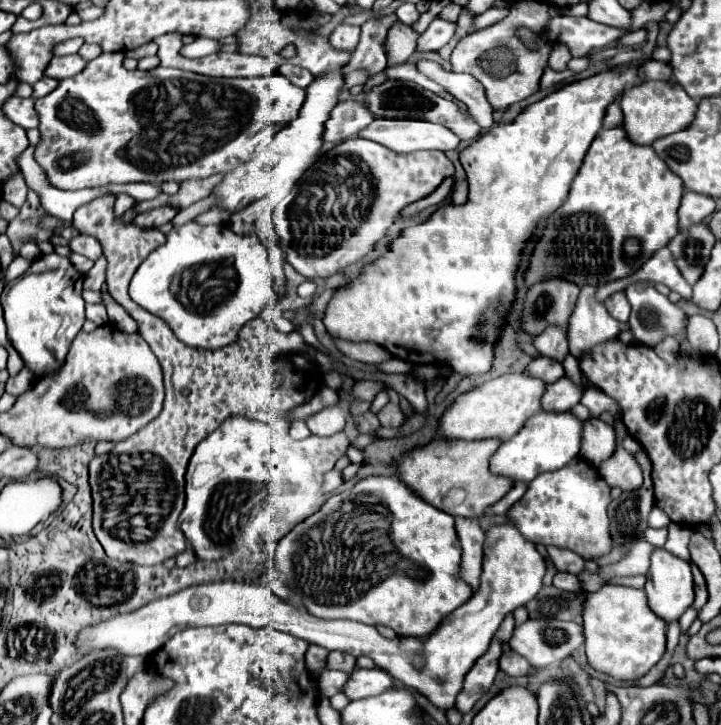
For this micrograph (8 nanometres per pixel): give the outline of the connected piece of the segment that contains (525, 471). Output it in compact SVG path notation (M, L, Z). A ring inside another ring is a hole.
M539 411L533 417L529 417L529 421L515 437L501 443L501 447L491 457L491 473L507 477L513 483L517 481L531 483L539 473L557 471L571 459L575 459L579 455L579 443L581 443L581 421L577 417L573 417L569 411L565 413Z

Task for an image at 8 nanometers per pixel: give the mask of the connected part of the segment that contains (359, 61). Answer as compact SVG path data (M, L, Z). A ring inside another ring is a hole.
M373 15L369 21L361 25L361 41L351 55L351 61L345 65L345 73L351 69L371 69L375 73L383 71L387 65L387 57L381 49L381 39L385 39L387 31L397 23L397 15Z

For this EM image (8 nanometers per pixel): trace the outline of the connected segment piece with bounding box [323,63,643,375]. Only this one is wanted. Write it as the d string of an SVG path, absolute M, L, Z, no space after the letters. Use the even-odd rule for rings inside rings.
M631 63L567 83L541 101L527 105L511 123L493 125L487 133L477 137L477 141L465 147L459 153L459 159L469 181L469 201L465 205L443 205L425 223L407 227L383 257L367 265L357 279L337 291L323 315L327 333L345 341L379 343L393 357L413 365L439 361L451 365L453 371L461 375L489 371L493 345L497 341L497 323L515 297L513 275L517 271L521 249L537 223L547 219L549 213L556 211L567 199L571 181L577 175L593 137L601 129L605 109L621 97L627 83L643 83L637 69L639 65Z

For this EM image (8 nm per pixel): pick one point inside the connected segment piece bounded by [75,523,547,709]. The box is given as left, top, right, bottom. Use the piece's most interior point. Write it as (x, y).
(513, 570)

